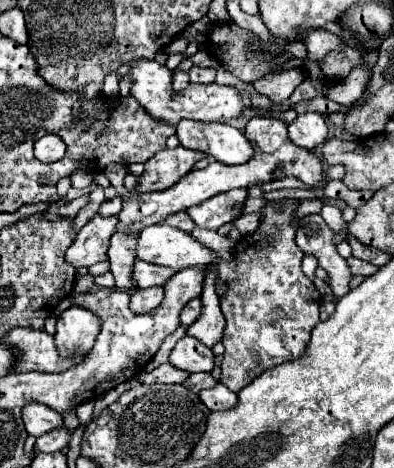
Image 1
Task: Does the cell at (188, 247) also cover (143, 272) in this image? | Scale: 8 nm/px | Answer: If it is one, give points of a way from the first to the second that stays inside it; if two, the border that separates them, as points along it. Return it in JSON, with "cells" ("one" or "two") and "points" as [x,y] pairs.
{"cells":"two","points":[[138,260],[146,261],[147,263],[153,263],[153,265],[162,265],[163,267],[170,267],[171,269],[173,269],[174,272]]}

